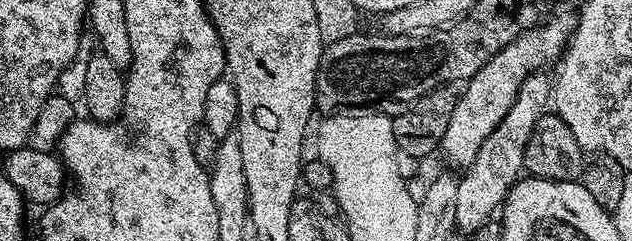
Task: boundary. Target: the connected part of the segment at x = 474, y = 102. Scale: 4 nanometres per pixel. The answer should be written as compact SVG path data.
M550 17L544 21L535 24L533 29L525 29L517 39L508 43L508 47L504 47L492 60L484 63L476 76L465 82L463 89L466 90L458 97L452 119L448 119L448 131L444 131L440 146L440 153L446 156L448 164L459 165L459 170L462 171L469 168L484 139L492 135L500 119L504 119L504 115L508 113L508 107L512 107L524 79L532 73L545 70L545 65L553 66L561 58L574 32L575 18Z

